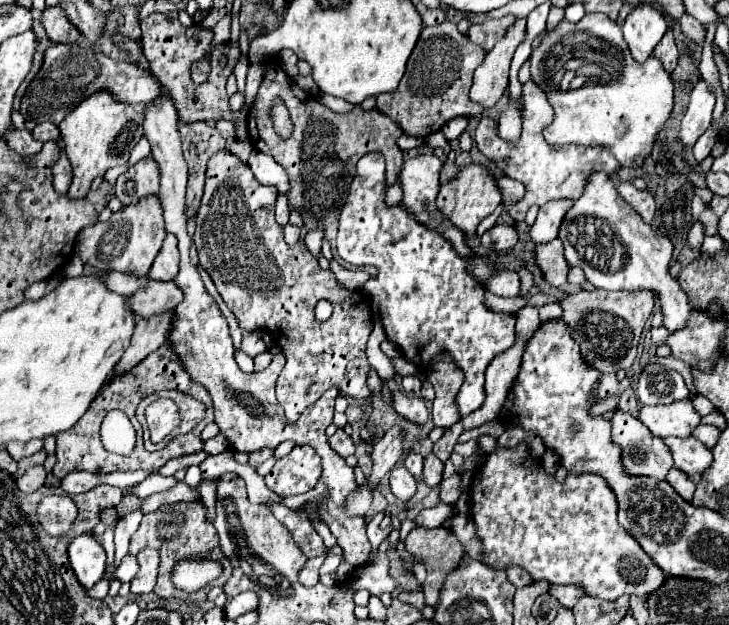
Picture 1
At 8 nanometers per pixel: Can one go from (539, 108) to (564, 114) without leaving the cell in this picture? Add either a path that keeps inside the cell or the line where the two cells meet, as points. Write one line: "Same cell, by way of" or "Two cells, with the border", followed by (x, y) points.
Two cells, with the border (534, 82), (546, 94), (547, 101), (554, 109), (552, 122), (543, 129), (543, 137), (545, 138)

